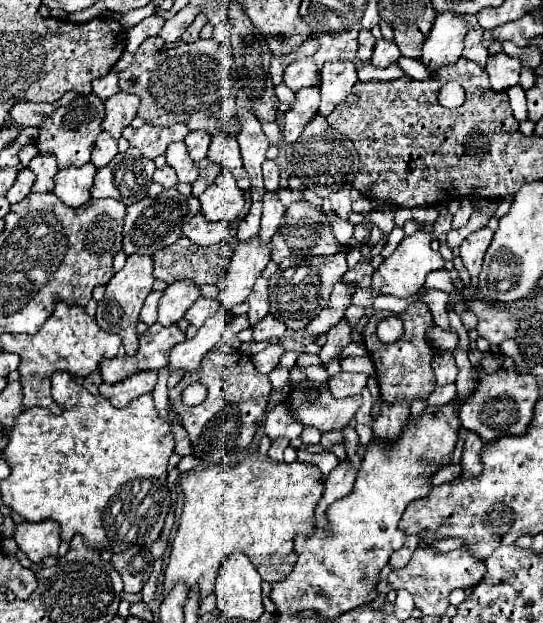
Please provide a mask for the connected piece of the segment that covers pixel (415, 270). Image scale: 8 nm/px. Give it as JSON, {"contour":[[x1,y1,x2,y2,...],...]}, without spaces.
{"contour":[[417,229,413,235,407,235,399,243,395,253,389,255,379,265,379,269,373,273,373,289,381,291,383,295,393,295,393,297,407,299,413,293,417,293,417,289,423,287,423,283,425,283,425,279,431,271,437,271,437,269,443,269,443,267,445,267,443,257,437,251,431,249,431,233,425,231,425,229]]}

